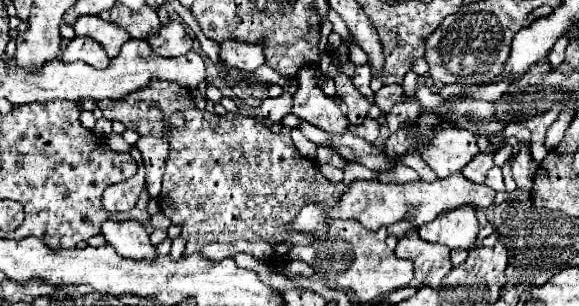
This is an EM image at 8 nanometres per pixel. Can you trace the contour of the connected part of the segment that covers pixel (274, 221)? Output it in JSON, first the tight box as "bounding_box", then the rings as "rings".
{"bounding_box":[98,81,346,261],"rings":[[[152,81],[150,87],[146,87],[146,89],[142,89],[142,91],[136,91],[136,93],[132,93],[132,95],[128,95],[126,99],[116,99],[116,101],[114,101],[114,99],[106,99],[106,101],[98,101],[98,107],[102,109],[104,119],[110,119],[110,121],[118,119],[118,121],[122,121],[128,129],[134,129],[138,135],[160,135],[160,131],[166,127],[166,125],[164,125],[164,117],[166,117],[166,115],[172,115],[174,111],[182,111],[182,113],[184,113],[184,125],[182,125],[180,129],[172,129],[172,127],[170,127],[170,131],[180,131],[182,135],[168,139],[168,143],[170,143],[168,175],[164,175],[162,193],[160,193],[160,197],[158,197],[160,211],[172,221],[172,225],[178,225],[178,227],[182,229],[180,237],[186,241],[184,255],[202,253],[204,257],[208,257],[208,259],[212,259],[212,261],[220,261],[220,259],[224,259],[224,257],[234,257],[236,253],[248,253],[248,255],[254,255],[256,259],[262,259],[262,261],[268,261],[268,259],[280,261],[280,259],[284,259],[284,257],[288,255],[288,251],[290,251],[294,245],[310,245],[310,243],[314,241],[314,239],[308,237],[308,235],[298,235],[298,233],[292,233],[292,231],[288,229],[288,223],[300,213],[300,207],[304,207],[306,203],[320,203],[320,205],[326,205],[326,203],[328,203],[328,205],[332,205],[332,203],[336,203],[336,201],[342,197],[342,193],[346,191],[344,181],[340,181],[340,183],[328,181],[328,179],[316,169],[316,165],[314,165],[308,157],[302,157],[302,155],[296,151],[296,147],[294,147],[294,143],[292,143],[292,139],[290,139],[288,133],[280,133],[280,135],[278,135],[278,133],[274,133],[270,127],[266,127],[264,123],[260,123],[260,121],[256,121],[256,119],[252,119],[252,117],[244,117],[244,115],[240,115],[240,113],[216,115],[216,113],[200,111],[200,109],[196,109],[196,105],[194,105],[194,101],[192,101],[192,91],[188,91],[188,89],[184,89],[184,87],[176,85],[176,83]]]}

